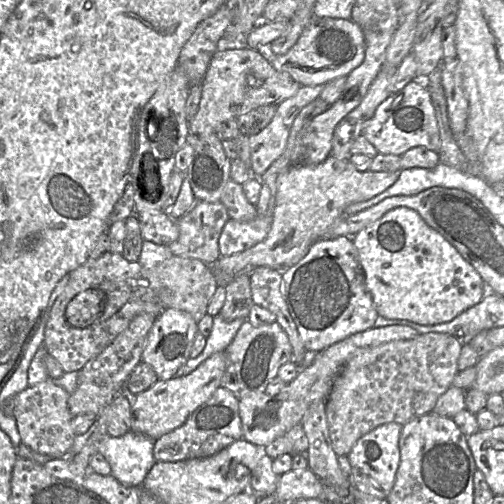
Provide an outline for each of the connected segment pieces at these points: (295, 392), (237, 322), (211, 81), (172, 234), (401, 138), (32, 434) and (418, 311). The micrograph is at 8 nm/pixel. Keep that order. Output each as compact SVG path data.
M408 326L373 327L351 335L318 352L313 362L309 366L301 368L296 377L278 394L256 392L239 399L242 438L257 447L269 445L276 438L285 435L294 425L301 423L305 412L314 401L327 399L336 377L356 351L391 341L411 340L418 335L417 330Z
M219 314L212 317L212 330L206 338L206 344L203 351L197 357L189 358L185 364L177 370L175 377L187 375L212 354L224 351L232 342L239 328L245 321L244 318L226 321Z
M243 44L226 46L213 55L204 79L198 110L189 122L191 138L217 133L218 126L262 105L278 105L293 96L300 84L285 72L274 69L265 51L257 51Z
M164 211L155 214L143 214L138 218L143 240L168 246L179 237L176 221Z
M414 79L410 81L400 91L391 94L380 103L374 115L365 123L362 134L380 154L402 156L405 152L417 146L423 146L429 150L439 152L440 134L437 118L429 90L423 80Z
M48 378L13 396L4 411L7 416L13 416L21 441L35 452L48 455L51 458L62 458L69 455L76 436L71 421L73 415L68 408L69 393Z
M410 208L389 211L353 236L353 243L375 309L384 318L442 324L478 304L488 292L474 267Z

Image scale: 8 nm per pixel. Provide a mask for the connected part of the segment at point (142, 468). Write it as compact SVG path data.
M128 431L120 437L105 434L96 449L108 461L113 477L126 486L140 487L156 462L154 442L146 435Z

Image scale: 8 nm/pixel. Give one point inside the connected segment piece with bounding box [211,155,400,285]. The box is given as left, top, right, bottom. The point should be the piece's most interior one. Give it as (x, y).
(309, 199)

